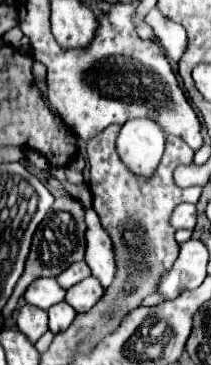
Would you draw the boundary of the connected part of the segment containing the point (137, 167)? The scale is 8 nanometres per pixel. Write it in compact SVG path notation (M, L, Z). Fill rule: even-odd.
M132 118L122 126L116 150L130 172L148 178L162 158L164 130L156 120Z

